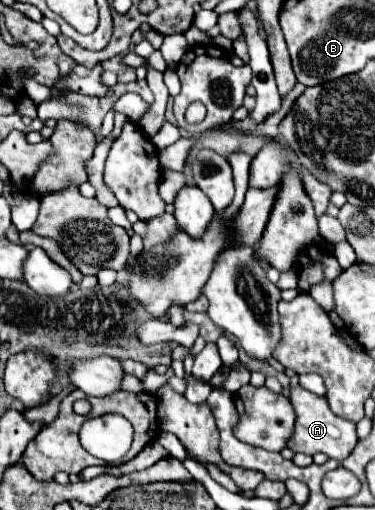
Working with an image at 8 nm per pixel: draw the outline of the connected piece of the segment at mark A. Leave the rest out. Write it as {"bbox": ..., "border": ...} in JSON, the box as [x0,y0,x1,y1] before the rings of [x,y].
{"bbox":[288,387,358,459],"border":[[[302,387],[290,389],[290,403],[296,411],[296,425],[294,425],[292,437],[288,439],[288,449],[292,449],[294,453],[306,453],[306,455],[314,455],[322,451],[332,459],[346,459],[346,455],[350,455],[354,445],[358,443],[356,425],[352,421],[334,415],[324,397],[318,397]]]}

